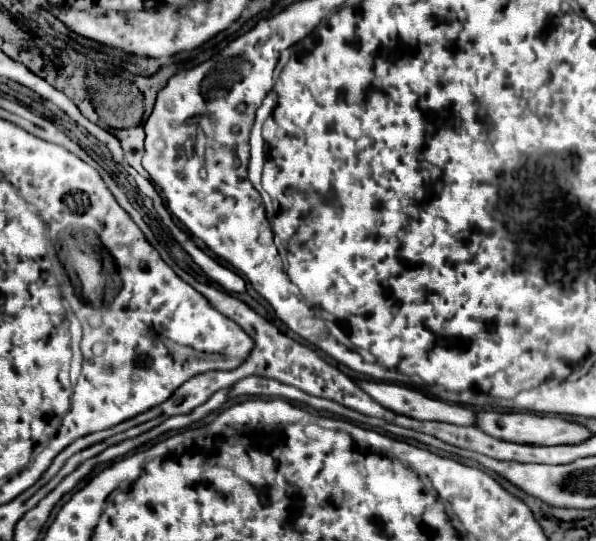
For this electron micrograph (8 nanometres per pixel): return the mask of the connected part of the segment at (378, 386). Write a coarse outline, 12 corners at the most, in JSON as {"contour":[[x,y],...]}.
{"contour":[[354,380],[384,408],[416,420],[474,424],[474,410],[416,388]]}

